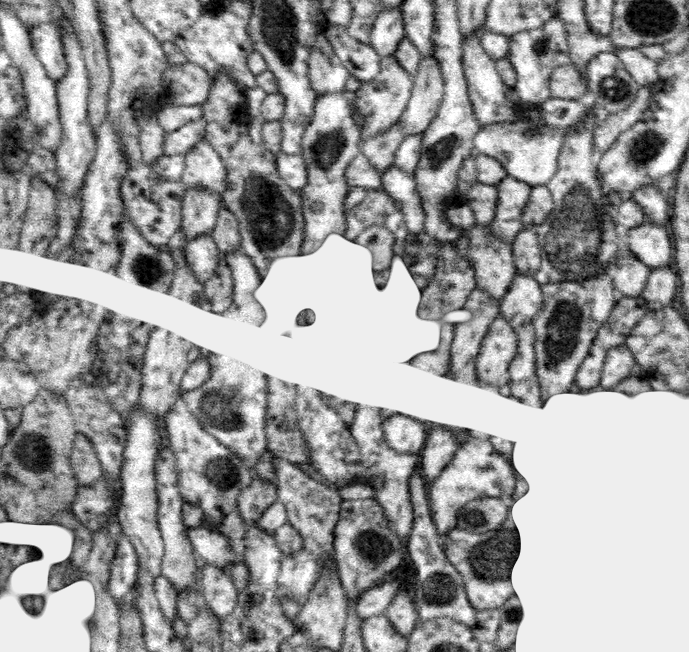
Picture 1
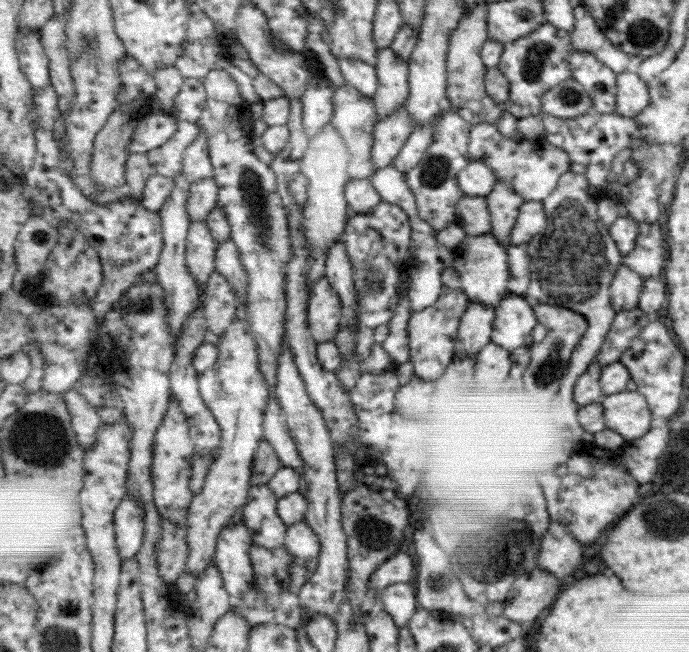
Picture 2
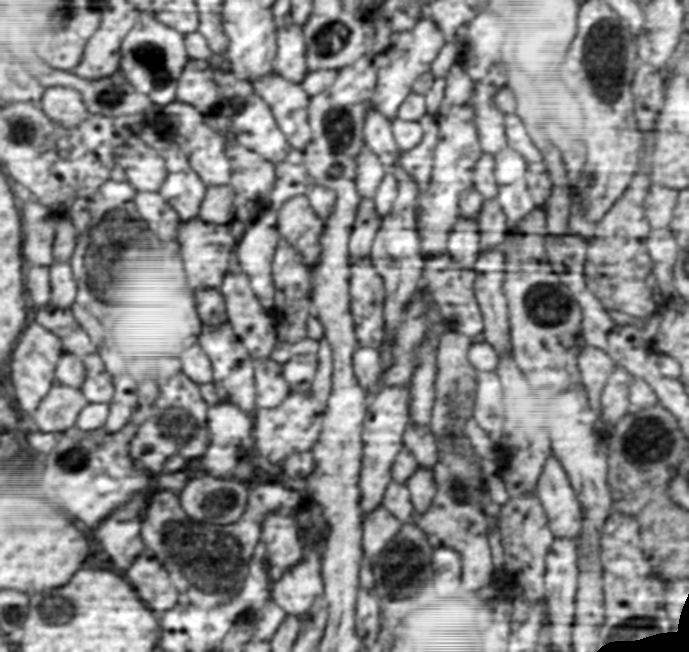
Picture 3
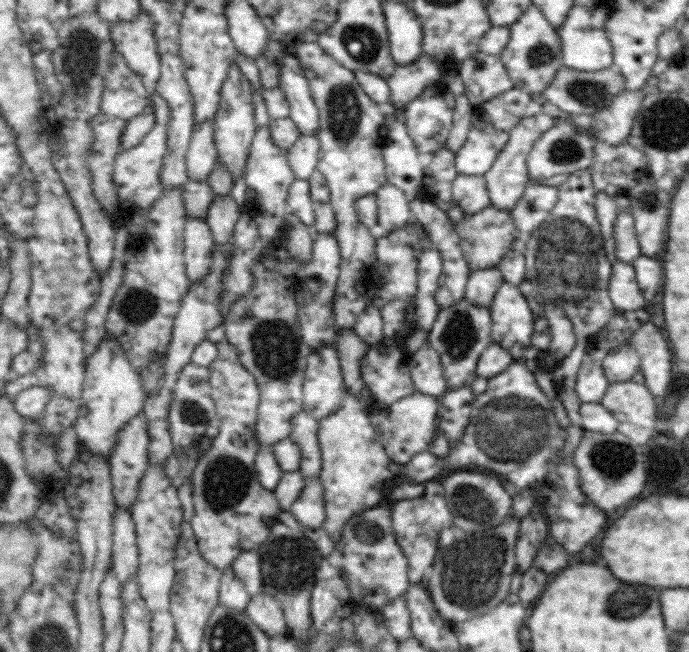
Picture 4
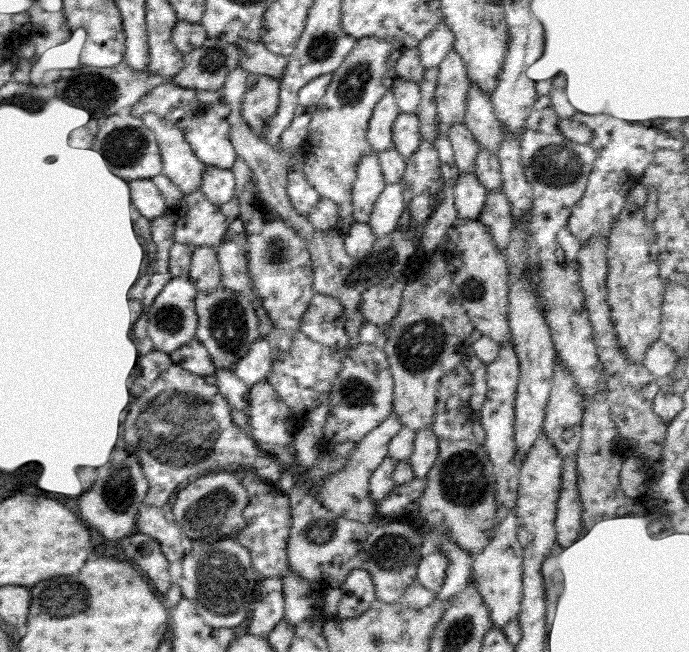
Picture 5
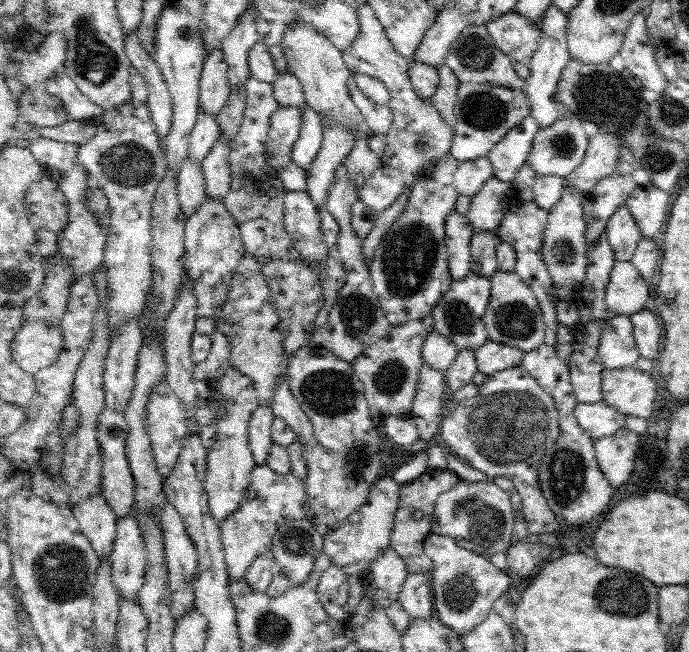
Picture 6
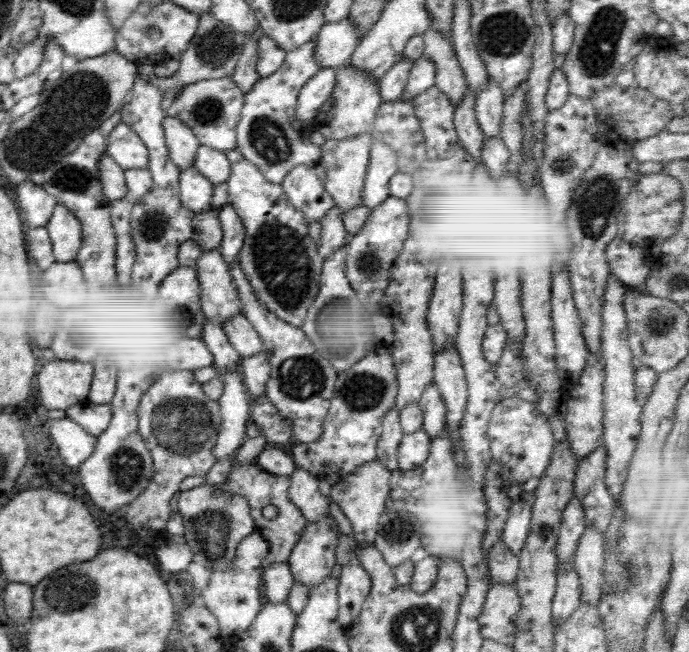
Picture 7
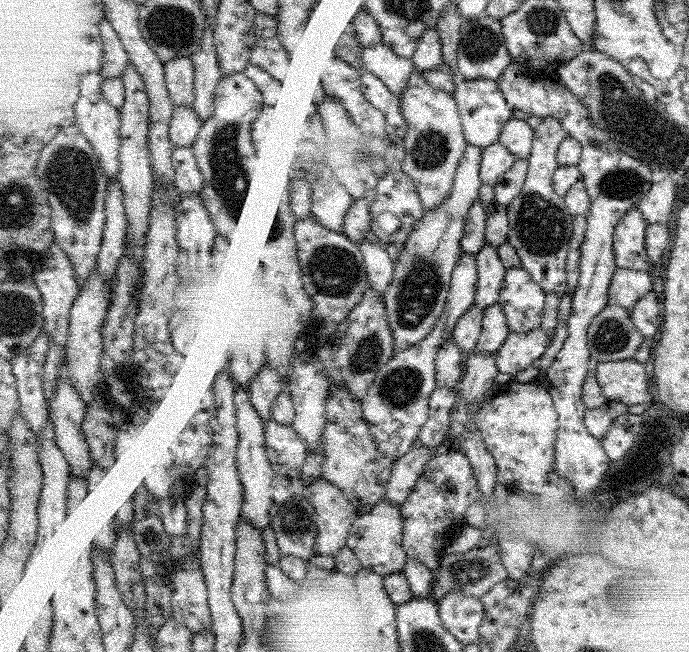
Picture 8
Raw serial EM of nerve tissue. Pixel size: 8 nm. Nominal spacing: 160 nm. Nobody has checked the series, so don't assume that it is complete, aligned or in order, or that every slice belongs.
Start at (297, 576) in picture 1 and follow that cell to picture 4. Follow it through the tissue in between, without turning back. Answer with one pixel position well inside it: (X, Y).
(308, 508)

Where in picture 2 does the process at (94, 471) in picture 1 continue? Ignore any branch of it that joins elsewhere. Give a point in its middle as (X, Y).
(85, 421)

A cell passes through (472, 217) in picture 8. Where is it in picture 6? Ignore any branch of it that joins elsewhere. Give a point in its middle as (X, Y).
(458, 233)

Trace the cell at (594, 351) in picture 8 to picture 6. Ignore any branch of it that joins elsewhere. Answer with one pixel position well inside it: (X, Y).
(616, 349)

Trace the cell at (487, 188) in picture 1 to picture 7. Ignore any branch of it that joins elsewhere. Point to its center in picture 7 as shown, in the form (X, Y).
(215, 167)

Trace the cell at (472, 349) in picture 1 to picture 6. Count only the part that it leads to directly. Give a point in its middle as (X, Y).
(483, 244)

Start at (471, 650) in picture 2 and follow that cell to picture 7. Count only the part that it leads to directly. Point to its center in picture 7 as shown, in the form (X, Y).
(279, 581)

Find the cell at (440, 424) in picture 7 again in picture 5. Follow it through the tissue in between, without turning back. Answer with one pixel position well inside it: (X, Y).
(426, 448)

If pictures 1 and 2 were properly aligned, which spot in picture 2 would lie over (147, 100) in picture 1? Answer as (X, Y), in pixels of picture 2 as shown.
(142, 119)

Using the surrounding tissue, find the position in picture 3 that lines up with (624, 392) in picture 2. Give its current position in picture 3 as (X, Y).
(64, 392)

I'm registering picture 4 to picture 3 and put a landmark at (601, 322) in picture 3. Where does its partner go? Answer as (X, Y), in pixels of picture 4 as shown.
(87, 322)

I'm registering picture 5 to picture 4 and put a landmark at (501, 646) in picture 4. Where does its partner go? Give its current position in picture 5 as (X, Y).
(187, 646)

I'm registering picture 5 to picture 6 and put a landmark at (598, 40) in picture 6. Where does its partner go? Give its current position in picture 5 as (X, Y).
(90, 40)

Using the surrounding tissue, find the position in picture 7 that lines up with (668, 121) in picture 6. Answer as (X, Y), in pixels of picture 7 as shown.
(20, 121)

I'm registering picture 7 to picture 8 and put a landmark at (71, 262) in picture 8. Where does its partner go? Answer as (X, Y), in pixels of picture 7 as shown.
(601, 270)

